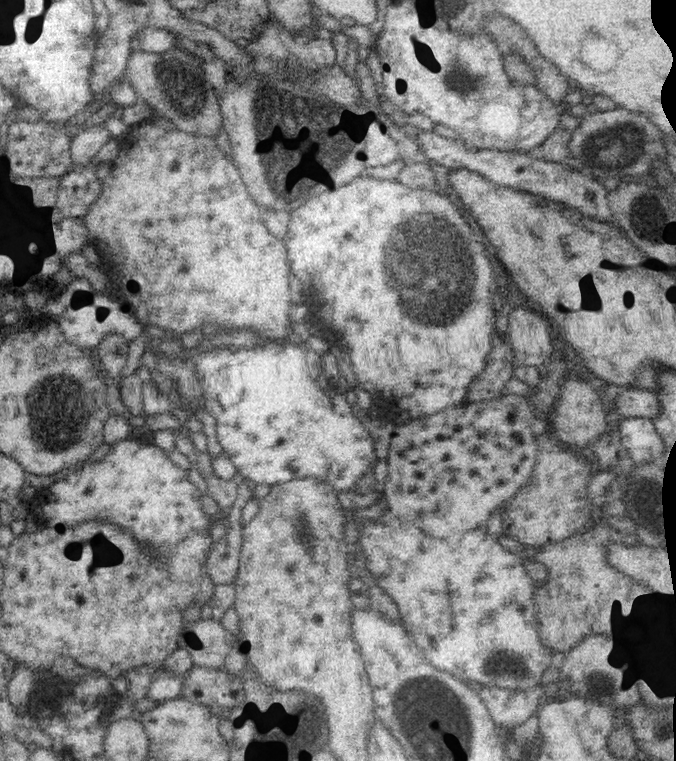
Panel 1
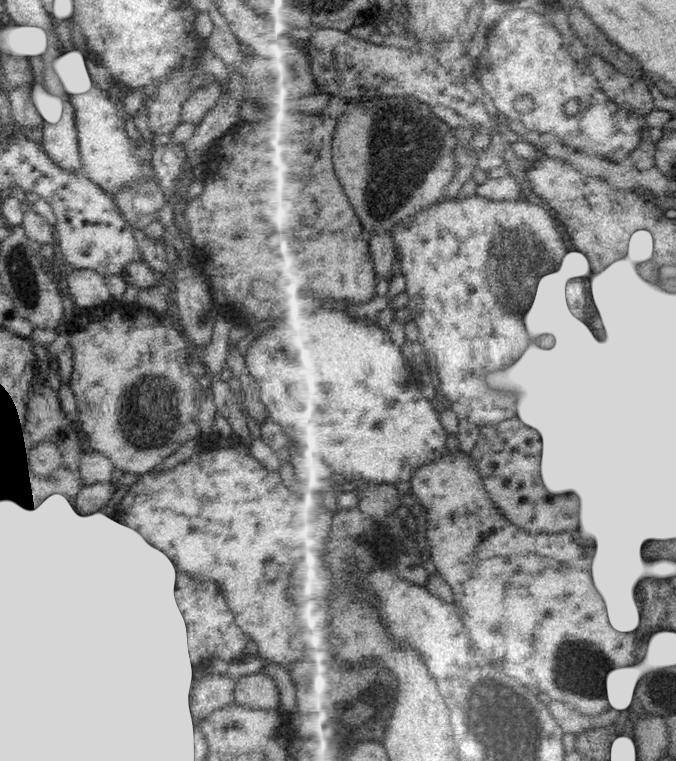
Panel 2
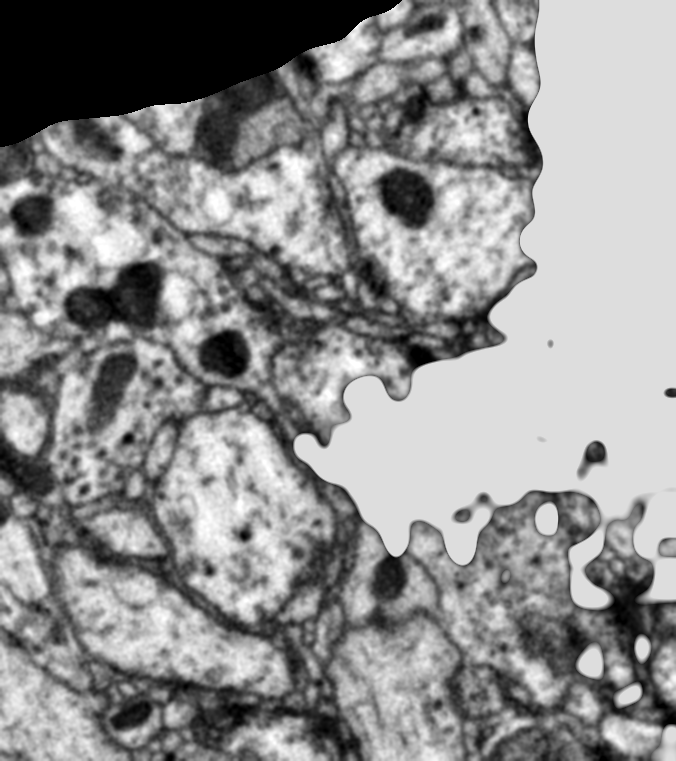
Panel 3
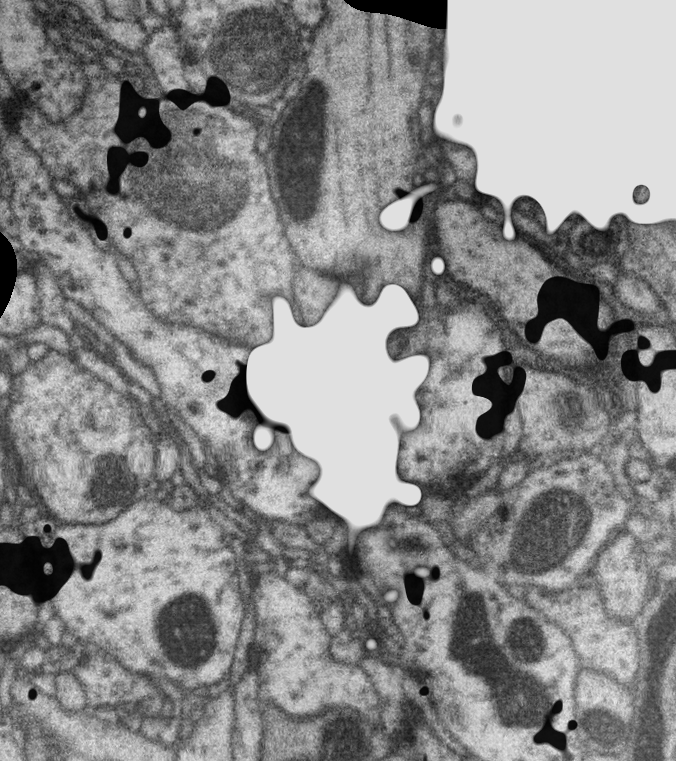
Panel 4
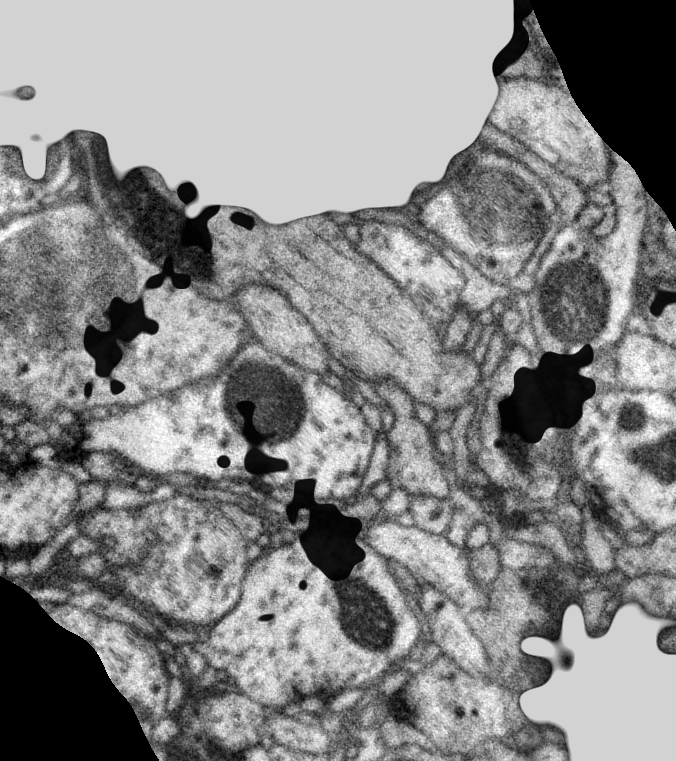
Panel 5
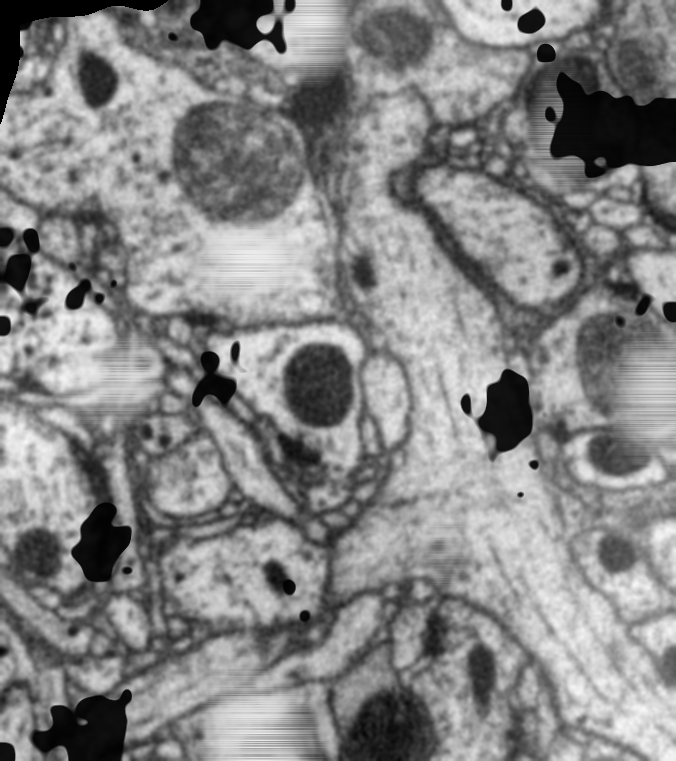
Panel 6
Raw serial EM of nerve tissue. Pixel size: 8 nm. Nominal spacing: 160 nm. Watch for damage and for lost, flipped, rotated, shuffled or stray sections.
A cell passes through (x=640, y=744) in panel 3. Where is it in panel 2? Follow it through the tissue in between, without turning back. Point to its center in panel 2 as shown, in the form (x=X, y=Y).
(x=247, y=26)

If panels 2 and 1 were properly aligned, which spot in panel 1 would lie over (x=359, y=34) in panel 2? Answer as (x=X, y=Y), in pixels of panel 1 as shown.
(x=253, y=38)

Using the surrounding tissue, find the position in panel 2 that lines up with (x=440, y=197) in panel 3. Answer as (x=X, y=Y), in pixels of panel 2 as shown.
(x=198, y=561)

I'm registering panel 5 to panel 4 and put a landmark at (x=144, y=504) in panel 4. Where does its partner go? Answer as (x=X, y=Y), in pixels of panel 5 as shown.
(x=255, y=564)

